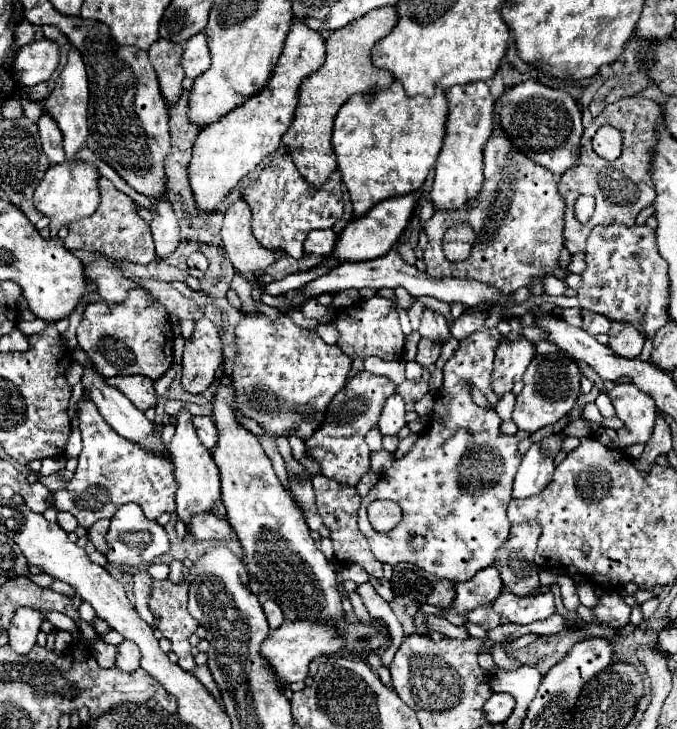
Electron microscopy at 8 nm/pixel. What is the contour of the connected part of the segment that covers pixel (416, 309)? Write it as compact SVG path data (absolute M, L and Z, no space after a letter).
M415 299L415 301L416 302L413 304L413 306L408 310L408 317L412 329L414 331L417 331L421 323L421 317L423 315L422 313L423 304L417 299Z

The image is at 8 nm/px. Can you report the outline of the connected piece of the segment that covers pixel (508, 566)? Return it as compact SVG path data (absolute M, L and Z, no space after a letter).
M537 521L511 525L509 539L495 553L495 567L507 591L519 597L531 595L539 583L539 569L533 561L541 529Z

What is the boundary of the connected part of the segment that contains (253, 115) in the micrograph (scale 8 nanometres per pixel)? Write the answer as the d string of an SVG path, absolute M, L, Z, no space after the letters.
M303 21L291 25L283 53L273 69L267 85L249 97L243 105L221 117L217 123L203 127L193 147L193 159L189 165L189 183L193 187L197 209L205 217L213 213L225 199L225 195L237 187L237 183L253 171L265 157L273 155L281 145L281 137L291 125L293 111L297 107L297 91L305 77L315 73L325 63L325 39L319 31L309 29Z

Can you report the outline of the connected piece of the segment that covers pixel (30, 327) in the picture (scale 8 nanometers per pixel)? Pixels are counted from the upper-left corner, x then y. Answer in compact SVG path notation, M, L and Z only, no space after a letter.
M36 318L34 321L24 321L19 319L19 321L15 323L15 329L23 331L25 335L32 335L41 332L43 329L45 329L45 327L47 327L47 325L48 322L39 318Z

